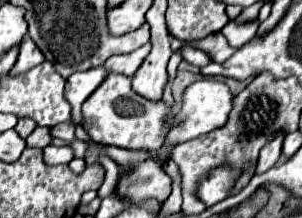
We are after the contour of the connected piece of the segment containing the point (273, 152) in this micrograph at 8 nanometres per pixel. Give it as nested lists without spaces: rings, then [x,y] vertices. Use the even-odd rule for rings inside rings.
[[[279,132],[267,146],[263,146],[263,150],[259,152],[259,162],[257,162],[257,174],[269,170],[271,166],[275,166],[275,162],[281,156],[281,144],[283,144],[285,132]]]

